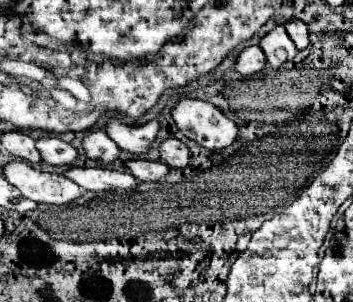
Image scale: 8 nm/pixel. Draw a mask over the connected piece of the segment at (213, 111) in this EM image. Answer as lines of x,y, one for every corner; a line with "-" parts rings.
185,97
175,103
171,117
185,137
205,149
229,147
239,135
239,127
207,101

